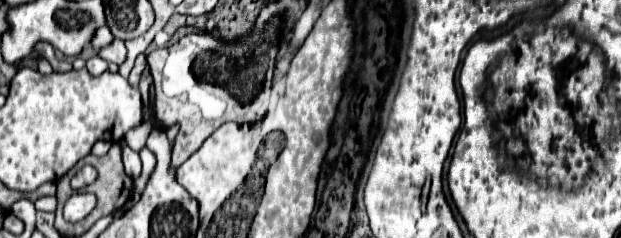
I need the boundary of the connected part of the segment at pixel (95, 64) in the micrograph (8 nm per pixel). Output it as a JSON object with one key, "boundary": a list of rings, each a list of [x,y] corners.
{"boundary":[[[94,56],[94,58],[90,58],[90,60],[86,62],[86,68],[88,68],[88,72],[90,72],[92,76],[98,76],[98,74],[102,74],[104,70],[108,70],[108,62],[102,60],[102,58],[98,58],[98,56]]]}

